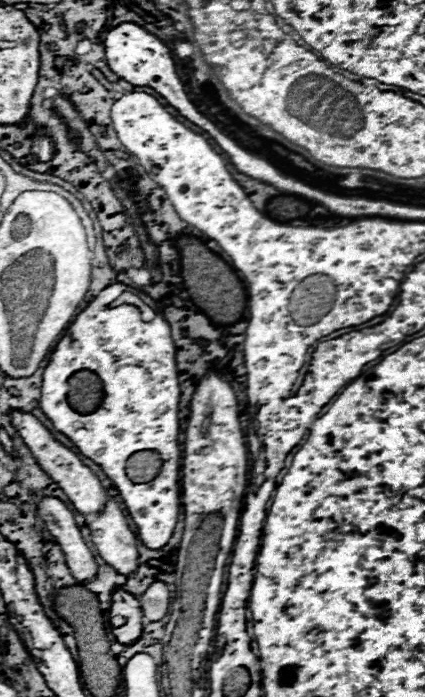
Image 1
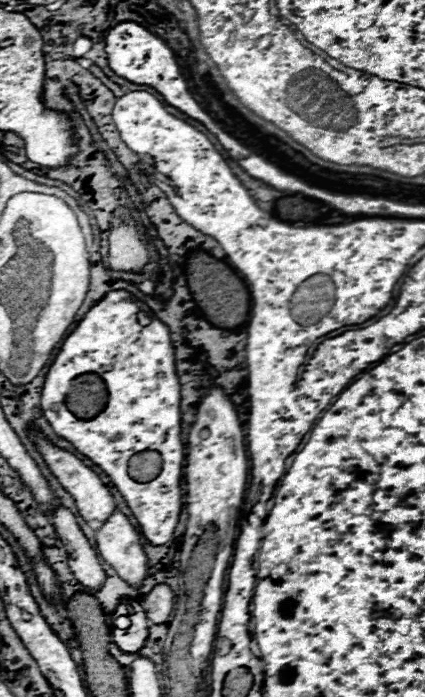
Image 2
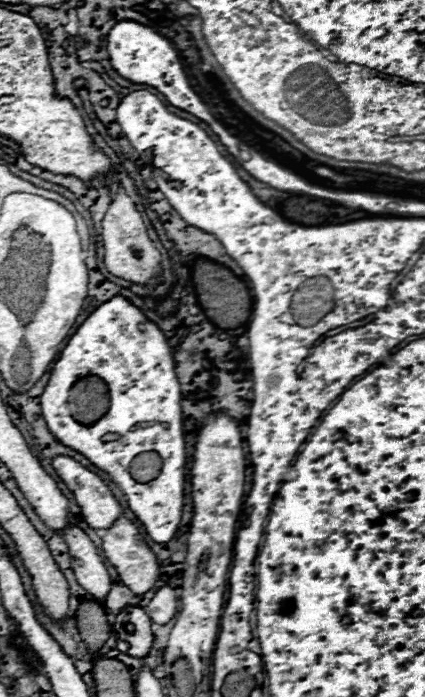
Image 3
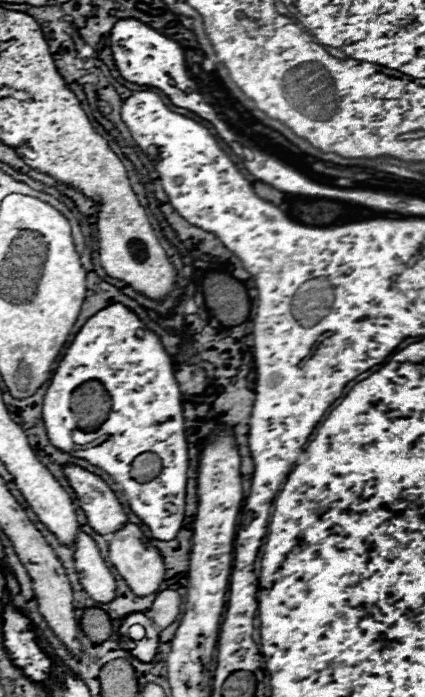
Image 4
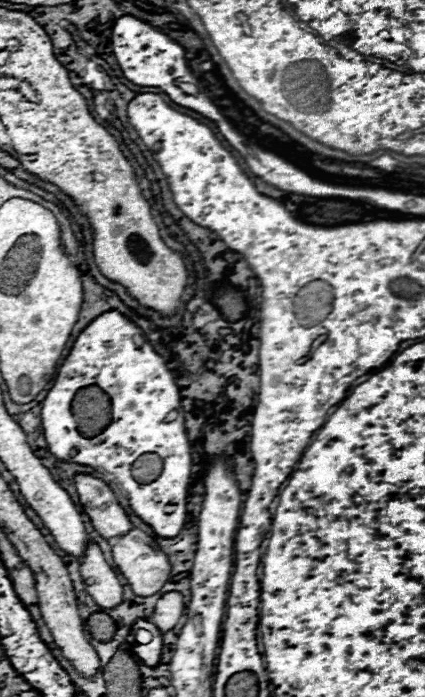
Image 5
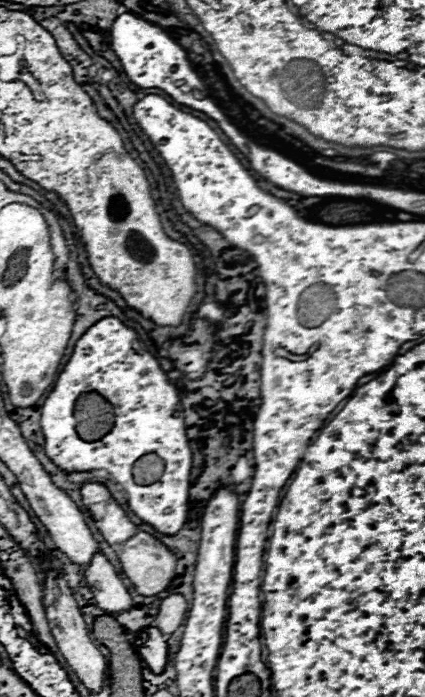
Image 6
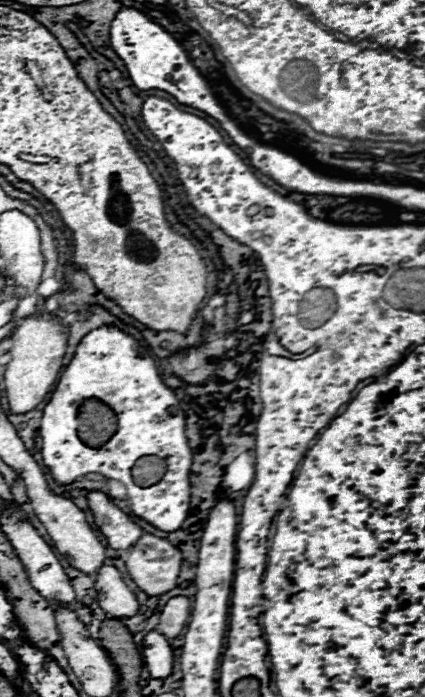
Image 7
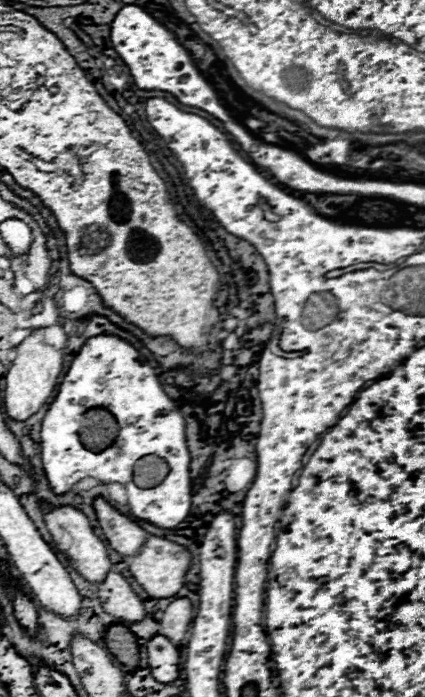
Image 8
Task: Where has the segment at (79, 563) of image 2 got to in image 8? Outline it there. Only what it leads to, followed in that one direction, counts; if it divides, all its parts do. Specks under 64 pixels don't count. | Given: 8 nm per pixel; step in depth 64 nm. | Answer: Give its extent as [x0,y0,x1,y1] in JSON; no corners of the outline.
[98,572,146,622]

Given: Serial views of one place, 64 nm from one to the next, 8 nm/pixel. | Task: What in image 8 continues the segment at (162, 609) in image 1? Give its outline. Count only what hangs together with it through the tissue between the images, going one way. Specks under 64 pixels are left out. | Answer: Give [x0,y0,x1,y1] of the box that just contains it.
[160,598,194,642]

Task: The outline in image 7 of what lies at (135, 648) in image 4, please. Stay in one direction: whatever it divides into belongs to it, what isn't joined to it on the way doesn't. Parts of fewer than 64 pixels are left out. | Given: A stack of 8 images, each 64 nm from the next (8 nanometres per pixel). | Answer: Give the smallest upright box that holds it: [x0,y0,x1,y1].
[142,632,174,680]

